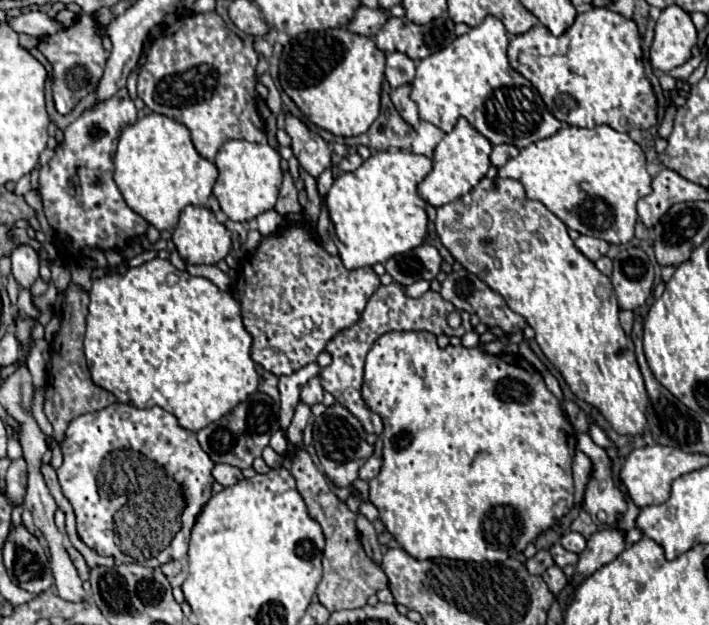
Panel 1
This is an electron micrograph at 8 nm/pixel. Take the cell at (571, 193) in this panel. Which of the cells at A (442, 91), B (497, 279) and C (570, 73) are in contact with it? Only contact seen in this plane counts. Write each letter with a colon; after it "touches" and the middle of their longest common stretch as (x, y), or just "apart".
A: touches (541, 139)
B: touches (535, 199)
C: touches (596, 126)

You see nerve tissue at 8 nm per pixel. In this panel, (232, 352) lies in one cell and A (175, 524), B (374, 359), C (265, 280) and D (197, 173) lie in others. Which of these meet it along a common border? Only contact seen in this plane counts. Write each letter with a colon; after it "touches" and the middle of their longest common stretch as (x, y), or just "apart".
A: touches (161, 408)
B: apart
C: touches (244, 327)
D: apart

